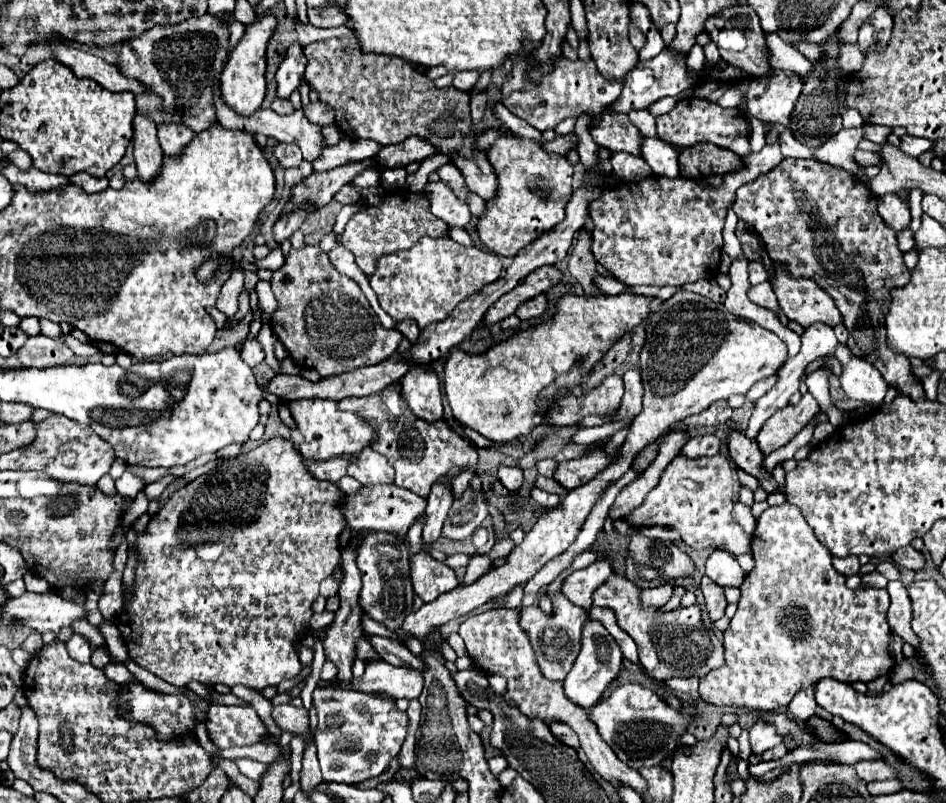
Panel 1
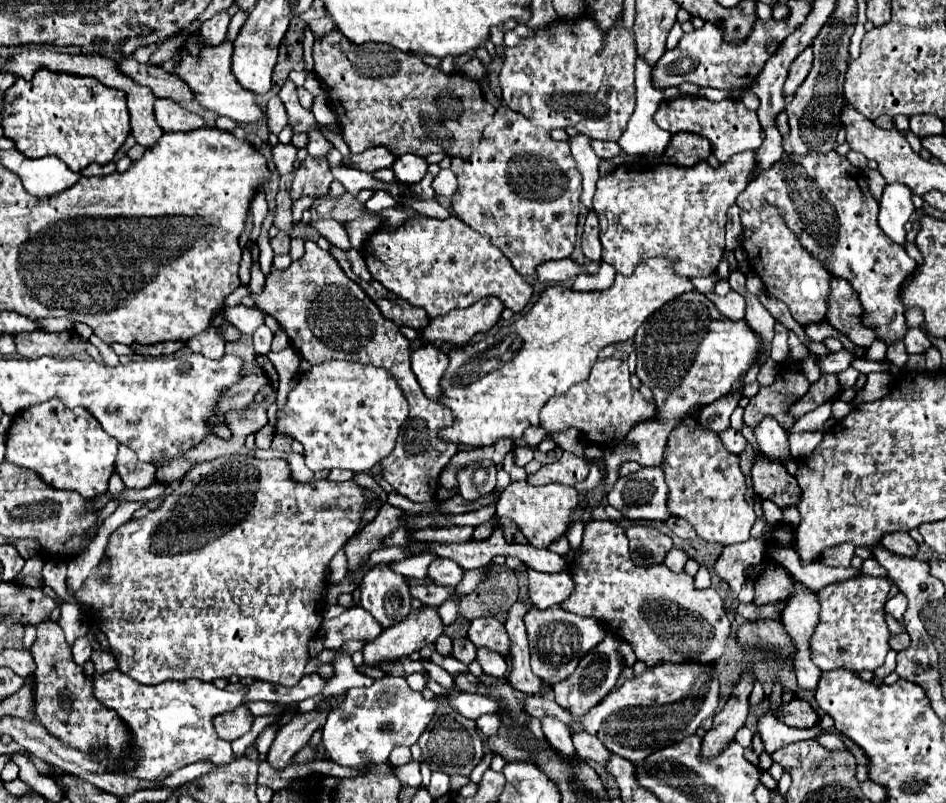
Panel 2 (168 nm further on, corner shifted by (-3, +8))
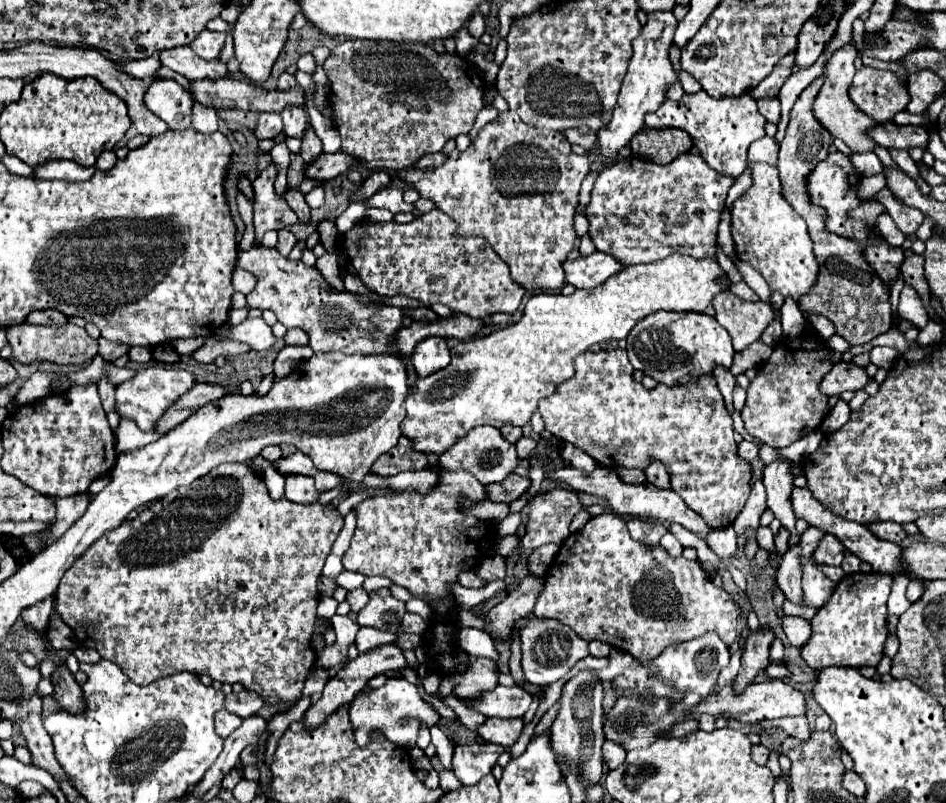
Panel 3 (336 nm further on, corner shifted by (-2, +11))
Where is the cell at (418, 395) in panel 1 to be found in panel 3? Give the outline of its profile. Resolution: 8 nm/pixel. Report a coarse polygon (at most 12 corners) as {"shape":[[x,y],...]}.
{"shape":[[444,337],[420,341],[410,357],[418,377],[450,363]]}

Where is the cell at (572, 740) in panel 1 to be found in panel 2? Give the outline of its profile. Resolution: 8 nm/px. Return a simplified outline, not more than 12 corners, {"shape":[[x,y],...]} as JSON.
{"shape":[[587,732],[571,734],[581,758],[605,764],[609,750]]}

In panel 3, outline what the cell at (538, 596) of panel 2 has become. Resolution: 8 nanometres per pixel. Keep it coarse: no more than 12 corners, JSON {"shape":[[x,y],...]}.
{"shape":[[528,575],[484,617],[458,611],[460,627],[506,641],[532,613],[542,579]]}

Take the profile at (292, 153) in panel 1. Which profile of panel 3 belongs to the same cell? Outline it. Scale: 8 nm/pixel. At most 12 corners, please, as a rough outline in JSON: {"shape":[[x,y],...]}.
{"shape":[[276,167],[252,181],[258,241],[270,229],[296,223],[296,213],[276,197]]}

